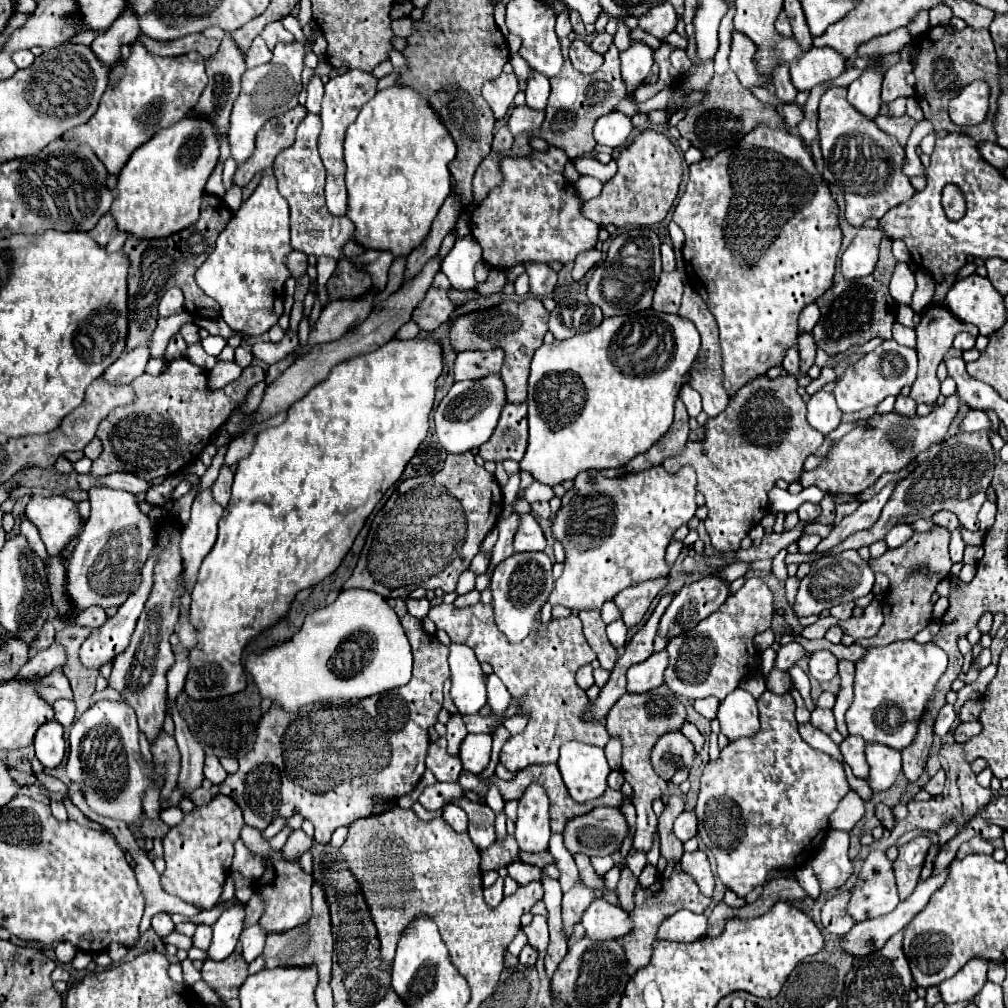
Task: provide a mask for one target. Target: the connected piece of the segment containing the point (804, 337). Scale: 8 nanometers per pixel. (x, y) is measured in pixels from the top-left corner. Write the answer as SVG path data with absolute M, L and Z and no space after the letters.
M801 332L797 350L799 350L799 358L801 358L801 372L807 372L811 368L811 364L815 362L815 350L817 350L813 336L807 332Z

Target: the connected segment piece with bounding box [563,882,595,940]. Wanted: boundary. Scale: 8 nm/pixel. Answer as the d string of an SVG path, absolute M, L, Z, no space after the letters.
M577 882L567 894L563 894L563 934L567 940L573 936L573 926L581 922L585 908L595 900L595 892Z

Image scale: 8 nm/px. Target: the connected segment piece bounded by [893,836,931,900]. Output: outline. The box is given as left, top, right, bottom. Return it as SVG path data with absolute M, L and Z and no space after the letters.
M917 836L915 840L911 840L909 844L899 848L899 856L893 862L893 866L895 866L897 890L899 890L901 900L909 898L909 894L913 894L913 890L919 882L919 874L921 874L929 846L931 846L929 838Z

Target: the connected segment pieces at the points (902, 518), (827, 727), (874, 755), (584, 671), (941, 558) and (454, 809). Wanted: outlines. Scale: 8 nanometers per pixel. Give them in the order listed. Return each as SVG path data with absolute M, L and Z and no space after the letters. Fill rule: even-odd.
M989 430L961 434L961 438L955 438L949 446L945 442L931 446L923 454L923 460L915 468L915 472L897 484L897 488L893 490L889 502L885 504L879 520L869 530L849 536L845 542L841 542L839 546L835 546L833 550L829 550L825 554L801 554L801 552L787 554L785 564L791 564L791 562L801 564L801 562L817 560L827 554L837 554L837 552L851 550L851 548L859 550L861 546L871 546L873 542L883 540L895 524L913 524L919 518L931 518L939 510L953 510L957 514L959 522L967 530L971 530L971 532L979 530L977 512L983 506L983 502L987 500L987 488L991 484L993 466L995 466L995 450L989 442L989 434L991 434Z
M817 708L817 710L811 714L811 724L813 724L815 728L819 728L821 732L831 734L831 732L835 730L833 710L827 710L827 708Z
M867 744L865 746L865 756L869 762L869 786L873 792L887 790L899 770L901 770L901 754L889 746L881 744Z
M583 666L576 673L576 682L583 690L587 690L595 683L593 677L593 668L591 666Z
M935 526L931 532L927 534L913 534L913 538L909 542L905 542L899 548L887 550L883 556L879 558L871 558L869 566L873 568L873 572L883 572L889 576L889 596L885 598L883 604L883 614L885 614L885 622L877 634L877 638L869 638L869 640L857 640L857 644L861 646L887 646L889 642L897 642L897 640L911 640L917 632L921 632L927 622L933 616L933 604L931 604L931 594L935 592L935 586L939 580L943 580L943 574L951 570L951 558L949 558L949 530ZM927 566L925 572L915 572L915 568ZM929 570L937 570L937 576L927 578Z
M447 806L443 812L443 818L453 830L467 832L467 814L459 806Z

